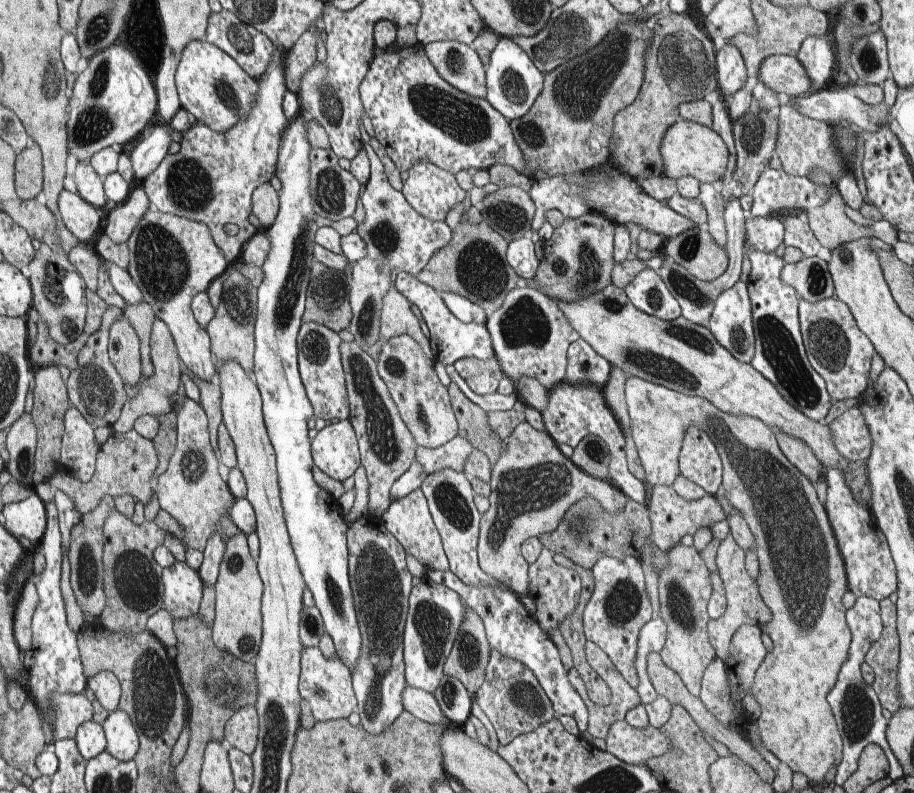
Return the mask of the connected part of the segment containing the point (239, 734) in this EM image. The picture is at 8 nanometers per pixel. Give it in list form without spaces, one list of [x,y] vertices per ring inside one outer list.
[[[255,705],[241,708],[225,724],[225,744],[251,755],[256,750],[259,733],[259,716]]]

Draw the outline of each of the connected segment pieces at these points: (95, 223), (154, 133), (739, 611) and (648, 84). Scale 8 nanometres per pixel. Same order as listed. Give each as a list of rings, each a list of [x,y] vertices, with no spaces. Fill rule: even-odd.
[[[63,188],[57,198],[57,205],[61,222],[79,239],[81,245],[96,234],[100,226],[100,216],[94,205],[85,201],[79,193],[72,193]]]
[[[156,123],[149,132],[144,132],[130,154],[133,179],[142,184],[166,158],[170,143],[176,138],[174,130],[166,123]]]
[[[730,532],[721,541],[716,557],[717,573],[723,580],[727,607],[720,618],[709,619],[707,622],[707,633],[710,644],[715,650],[715,656],[722,660],[727,660],[731,638],[734,636],[736,630],[745,624],[762,626],[772,618],[771,610],[763,601],[756,580],[747,573],[745,567],[746,558],[748,558],[746,552],[737,545]]]
[[[671,12],[653,21],[653,35],[645,50],[643,83],[632,104],[620,109],[613,122],[617,147],[612,154],[618,166],[634,178],[646,173],[665,174],[661,159],[661,140],[669,126],[679,118],[679,104],[706,99],[716,92],[716,44],[704,29],[686,13]]]

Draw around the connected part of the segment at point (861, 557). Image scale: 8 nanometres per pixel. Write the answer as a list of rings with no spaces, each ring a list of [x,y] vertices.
[[[828,470],[825,480],[827,500],[824,506],[844,559],[848,589],[854,596],[881,601],[896,592],[898,584],[896,565],[884,533],[877,526],[877,520],[870,510],[855,499],[841,470]]]

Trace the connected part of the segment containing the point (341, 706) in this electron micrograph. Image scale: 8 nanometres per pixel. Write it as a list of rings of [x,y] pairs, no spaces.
[[[304,647],[301,654],[299,693],[311,706],[311,714],[317,721],[347,719],[356,711],[357,698],[353,689],[351,670],[336,656],[327,659],[319,647]]]

